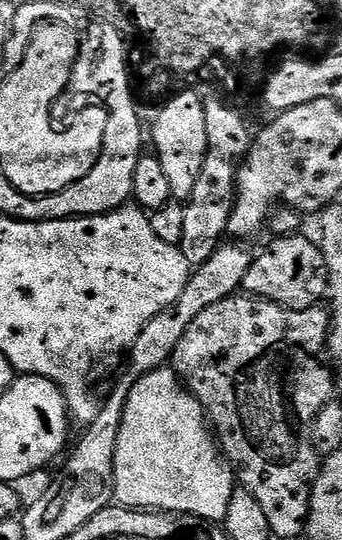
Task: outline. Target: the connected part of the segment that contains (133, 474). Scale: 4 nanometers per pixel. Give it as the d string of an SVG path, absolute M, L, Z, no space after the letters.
M165 366L147 372L130 390L114 450L114 500L137 510L184 512L199 520L223 522L234 491L234 472L226 463L206 419L204 407L184 387L175 368Z

